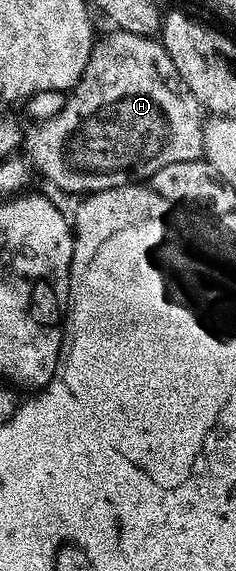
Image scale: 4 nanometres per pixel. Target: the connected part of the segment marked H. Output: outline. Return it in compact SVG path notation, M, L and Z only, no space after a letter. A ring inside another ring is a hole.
M113 29L111 33L95 39L86 68L72 94L70 90L65 97L62 112L39 123L37 130L26 138L26 158L31 169L50 185L75 196L140 184L151 179L158 168L166 168L166 164L194 160L204 153L206 118L200 101L186 88L182 76L178 76L178 68L174 68L174 60L170 60L163 42L125 30Z

